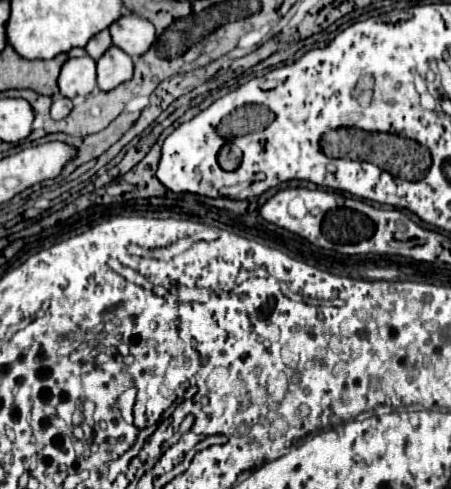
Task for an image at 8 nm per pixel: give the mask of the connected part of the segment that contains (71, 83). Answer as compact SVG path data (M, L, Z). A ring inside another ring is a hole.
M85 55L79 59L69 59L59 75L59 89L63 97L77 97L89 95L95 89L95 61Z

